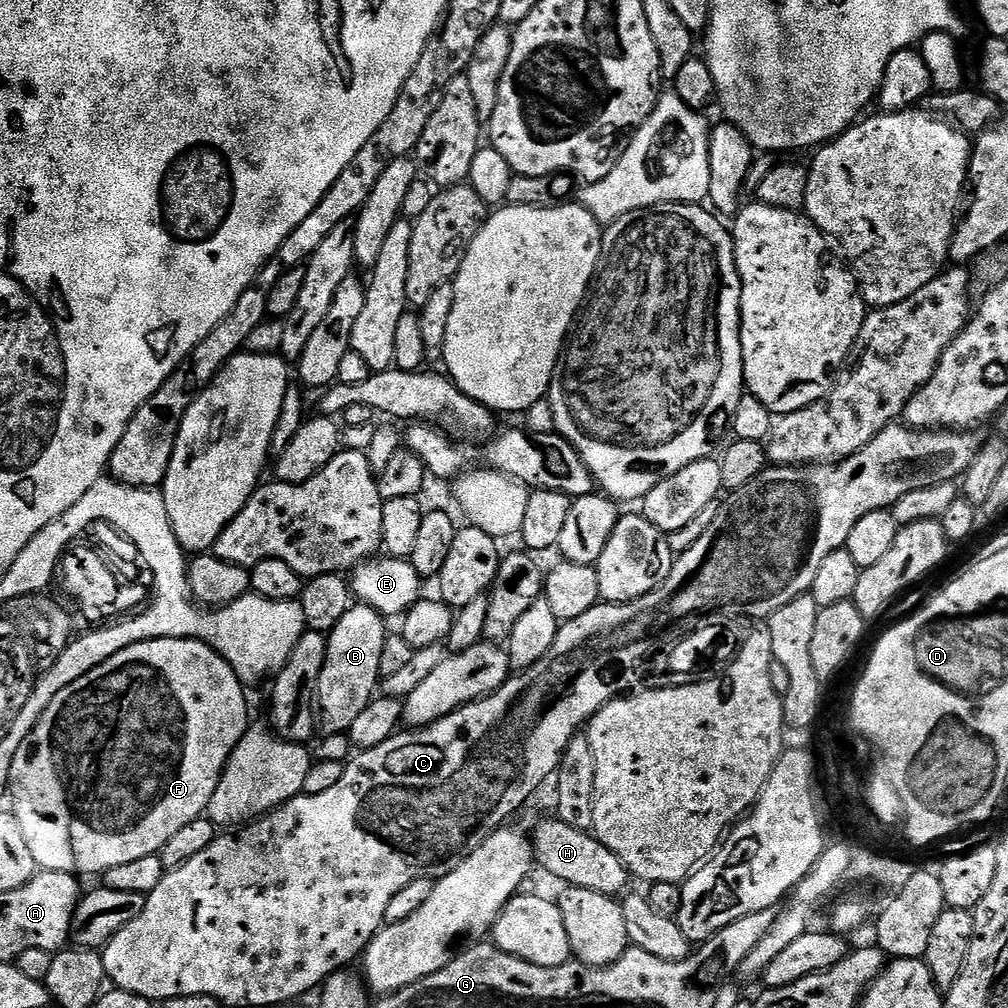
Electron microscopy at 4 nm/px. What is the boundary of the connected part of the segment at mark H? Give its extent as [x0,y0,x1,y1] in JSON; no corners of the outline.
[530,818,630,898]

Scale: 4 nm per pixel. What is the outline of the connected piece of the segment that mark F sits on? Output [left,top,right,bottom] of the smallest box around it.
[8,638,250,878]

